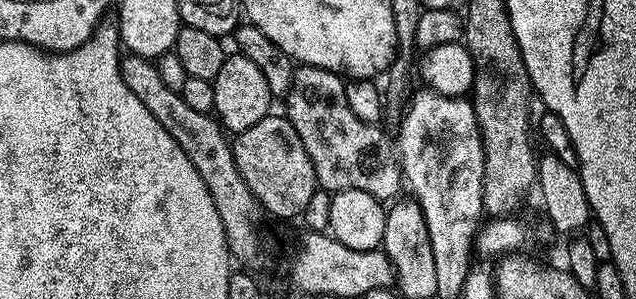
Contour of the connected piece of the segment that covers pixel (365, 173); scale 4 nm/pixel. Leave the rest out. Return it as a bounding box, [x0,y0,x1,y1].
[286,66,402,201]

